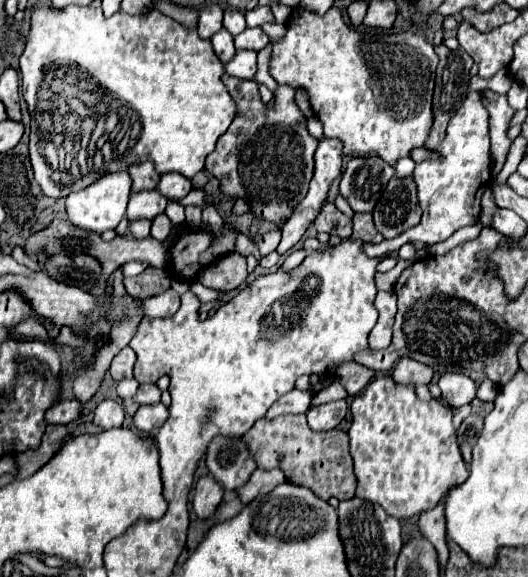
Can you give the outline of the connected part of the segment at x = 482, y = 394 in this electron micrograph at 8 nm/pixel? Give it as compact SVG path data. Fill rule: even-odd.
M485 380L485 382L479 386L479 390L477 390L477 398L485 400L485 402L493 402L495 396L497 396L497 388L495 388L495 384L493 384L491 380Z

